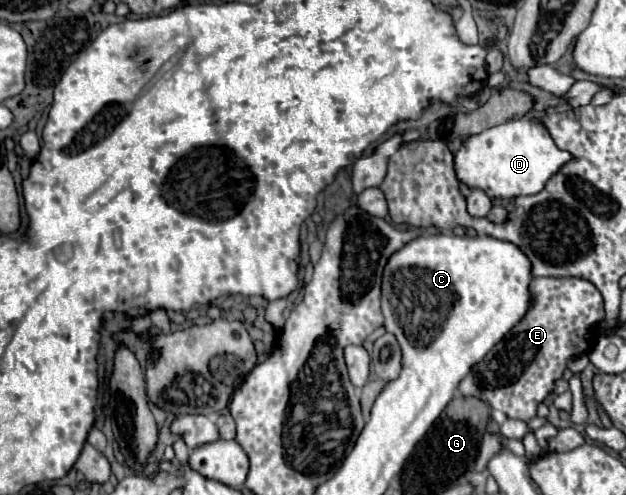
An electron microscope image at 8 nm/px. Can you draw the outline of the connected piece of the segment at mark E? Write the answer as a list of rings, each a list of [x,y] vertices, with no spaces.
[[[575,276],[535,278],[531,282],[531,292],[535,300],[525,318],[495,348],[491,348],[491,352],[479,364],[475,364],[459,384],[459,392],[463,396],[475,396],[487,402],[491,408],[501,410],[507,416],[523,422],[531,420],[537,412],[537,406],[555,390],[555,382],[563,378],[569,360],[573,356],[589,354],[589,350],[593,348],[593,338],[599,338],[597,326],[605,318],[603,296],[595,288],[595,284],[585,278],[575,278]]]

